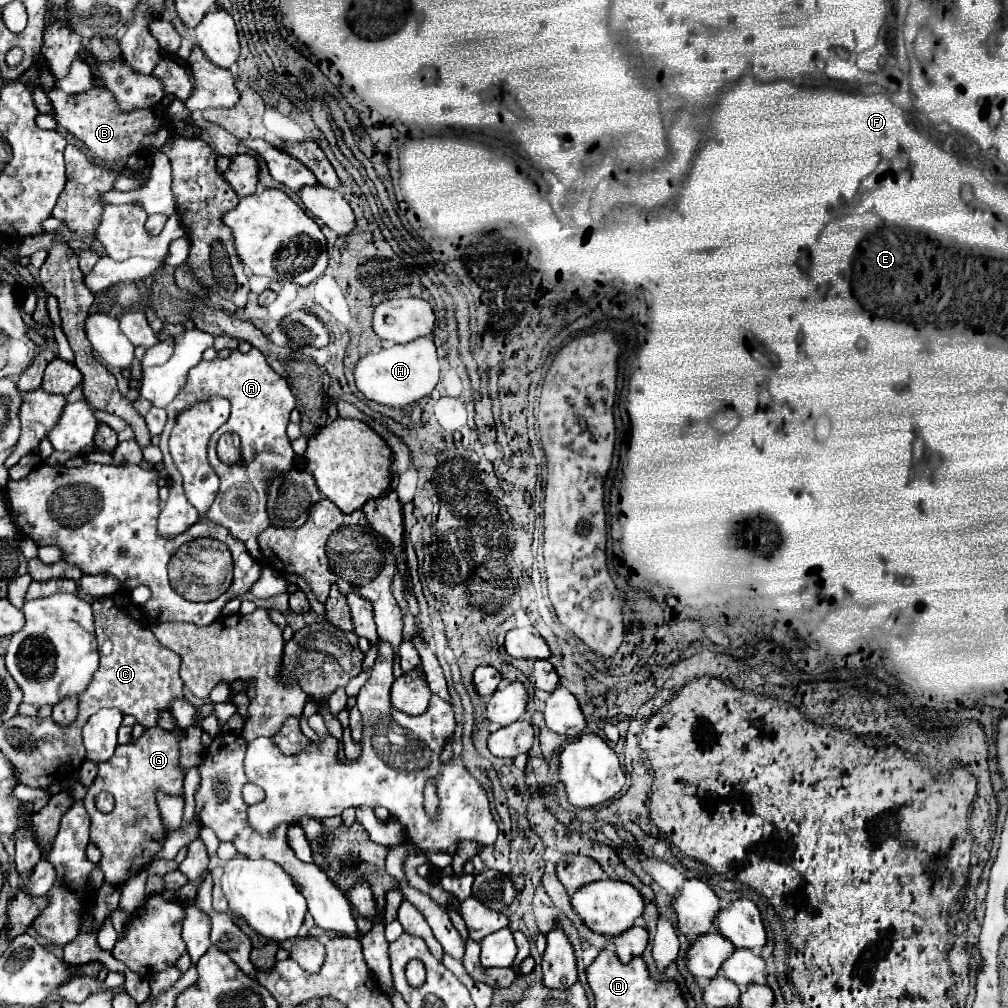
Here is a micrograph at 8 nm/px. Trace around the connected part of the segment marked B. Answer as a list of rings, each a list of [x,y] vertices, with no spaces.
[[[60,88],[48,92],[50,104],[54,108],[54,118],[70,134],[84,142],[84,146],[104,162],[126,160],[138,152],[158,152],[170,138],[168,128],[152,110],[138,110],[122,114],[114,104],[114,96],[106,88],[90,88],[84,94],[66,94]]]

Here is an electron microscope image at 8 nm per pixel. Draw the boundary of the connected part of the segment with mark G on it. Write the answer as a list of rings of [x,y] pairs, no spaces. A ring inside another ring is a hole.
[[[146,728],[138,740],[124,746],[116,746],[110,760],[98,764],[98,776],[84,796],[84,808],[90,814],[90,842],[102,852],[96,864],[104,872],[104,882],[120,886],[132,876],[136,876],[148,862],[158,860],[168,828],[158,810],[158,792],[180,796],[184,792],[184,772],[180,768],[180,746],[172,732],[164,728]],[[100,792],[110,792],[114,796],[114,810],[102,814],[94,806],[94,798]]]

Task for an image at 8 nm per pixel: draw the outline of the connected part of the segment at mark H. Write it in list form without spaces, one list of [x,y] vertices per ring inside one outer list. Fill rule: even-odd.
[[[426,336],[408,344],[394,344],[378,352],[370,352],[356,364],[354,378],[358,390],[368,400],[376,400],[378,404],[384,406],[402,408],[432,394],[432,390],[438,384],[438,372],[440,372],[440,364],[438,364],[436,346],[434,340]]]

